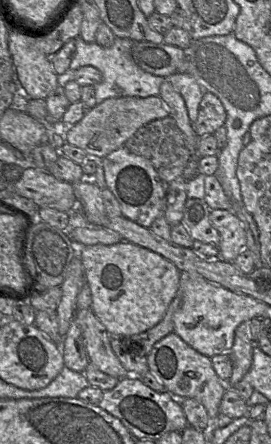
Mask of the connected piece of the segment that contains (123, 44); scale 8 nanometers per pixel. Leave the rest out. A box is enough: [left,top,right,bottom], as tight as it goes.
[69,36,166,104]

